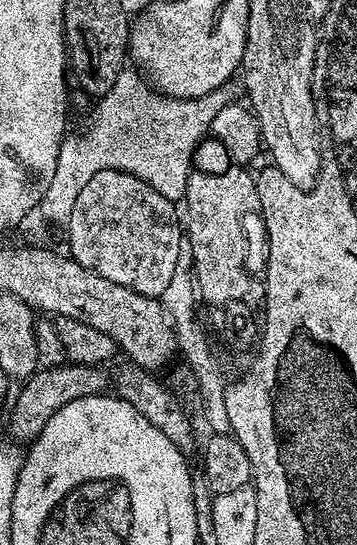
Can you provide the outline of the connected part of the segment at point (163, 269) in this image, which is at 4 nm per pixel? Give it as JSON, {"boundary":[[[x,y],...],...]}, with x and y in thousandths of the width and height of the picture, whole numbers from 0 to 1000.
{"boundary":[[[283,312],[238,336],[235,349],[216,358],[190,409],[193,468],[224,481],[224,488],[280,503],[280,510],[297,510],[325,525],[353,525],[359,532],[381,532],[381,539],[448,547],[482,517],[482,503],[493,497],[504,468],[504,448],[515,439],[515,418],[487,382],[482,369],[443,356],[415,334],[364,317]]]}

